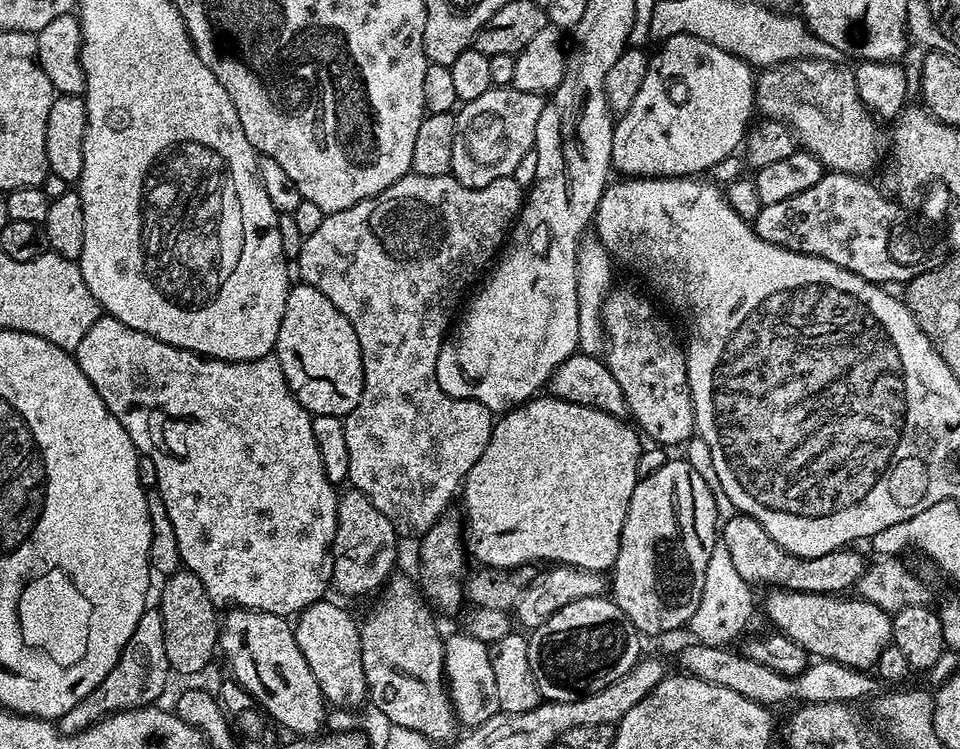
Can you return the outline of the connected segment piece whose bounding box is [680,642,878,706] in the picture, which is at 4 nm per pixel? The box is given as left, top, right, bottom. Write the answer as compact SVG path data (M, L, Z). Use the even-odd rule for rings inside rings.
M689 642L690 644L686 645L684 649L680 652L680 664L685 673L690 676L696 676L699 680L705 680L710 682L714 686L726 686L726 690L734 690L738 694L742 694L742 698L750 698L750 702L758 702L765 706L777 706L776 704L782 704L786 700L800 700L796 702L801 702L805 704L847 704L849 706L855 705L855 700L864 700L867 701L869 698L875 697L877 695L878 689L876 689L876 684L878 685L878 680L871 671L862 669L862 668L851 668L850 666L842 666L842 662L834 662L833 660L822 660L817 659L815 662L809 663L806 670L802 670L802 674L794 674L793 676L787 676L786 674L778 674L778 670L770 670L770 666L762 666L758 662L754 662L750 658L746 658L739 651L731 652L733 649L731 647L720 647L718 645L704 645L699 642Z

